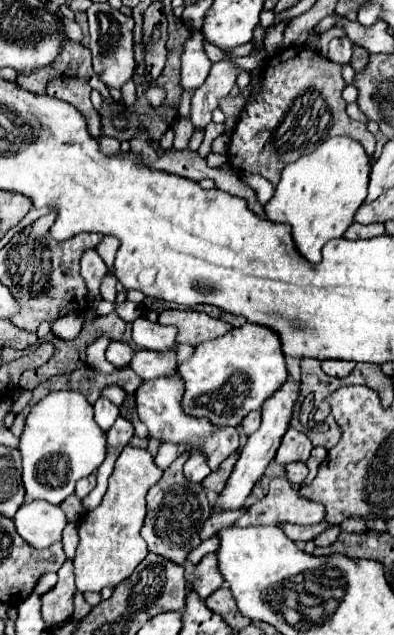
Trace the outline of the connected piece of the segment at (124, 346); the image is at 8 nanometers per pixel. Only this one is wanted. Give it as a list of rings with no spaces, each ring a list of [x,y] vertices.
[[[110,341],[110,345],[108,345],[108,349],[106,349],[106,359],[110,361],[110,363],[114,363],[116,367],[126,367],[128,365],[128,361],[132,359],[132,349],[130,349],[130,345],[128,343],[122,343],[122,341]]]

